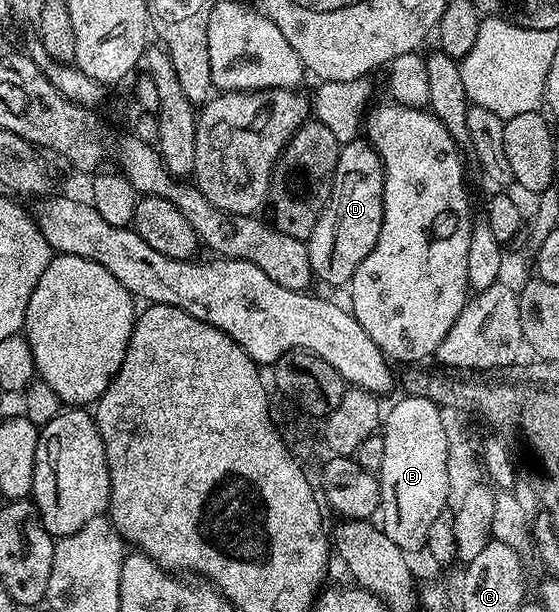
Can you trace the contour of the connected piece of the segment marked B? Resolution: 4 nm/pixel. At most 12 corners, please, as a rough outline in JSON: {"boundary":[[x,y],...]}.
{"boundary":[[425,394],[384,415],[382,532],[422,551],[447,510],[443,408]]}

